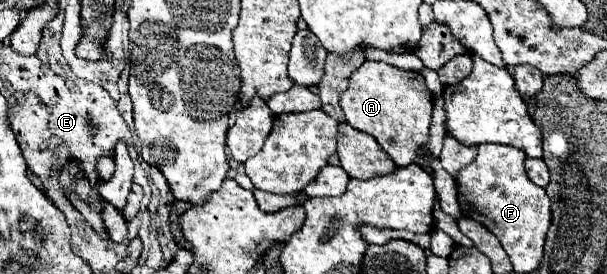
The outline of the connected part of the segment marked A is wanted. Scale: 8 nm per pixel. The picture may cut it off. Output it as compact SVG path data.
M363 62L351 74L349 86L341 94L341 108L347 124L371 134L397 166L417 162L419 148L427 146L433 94L419 72L399 70L385 62Z

